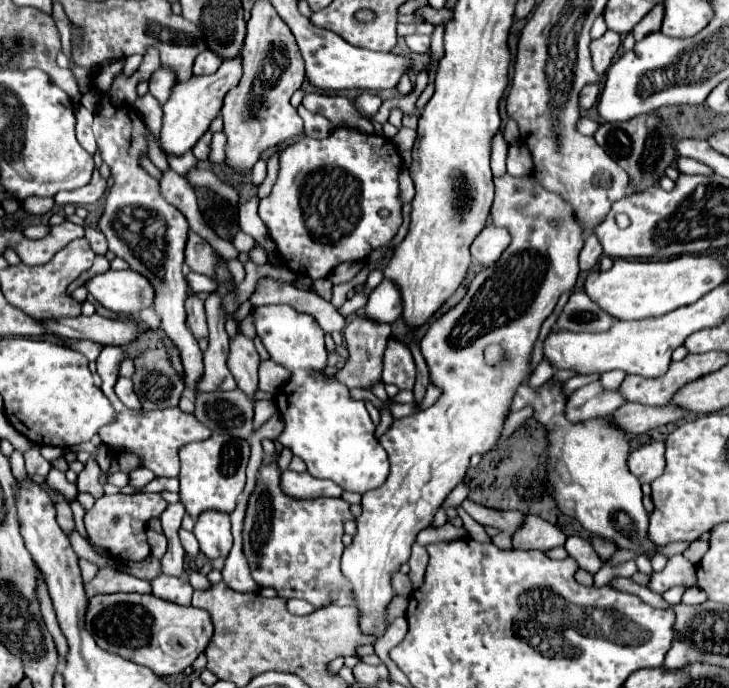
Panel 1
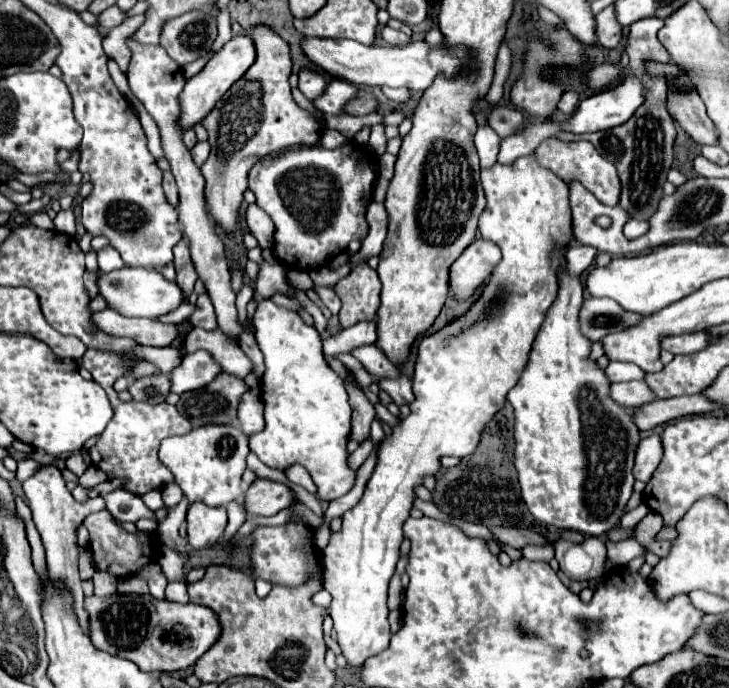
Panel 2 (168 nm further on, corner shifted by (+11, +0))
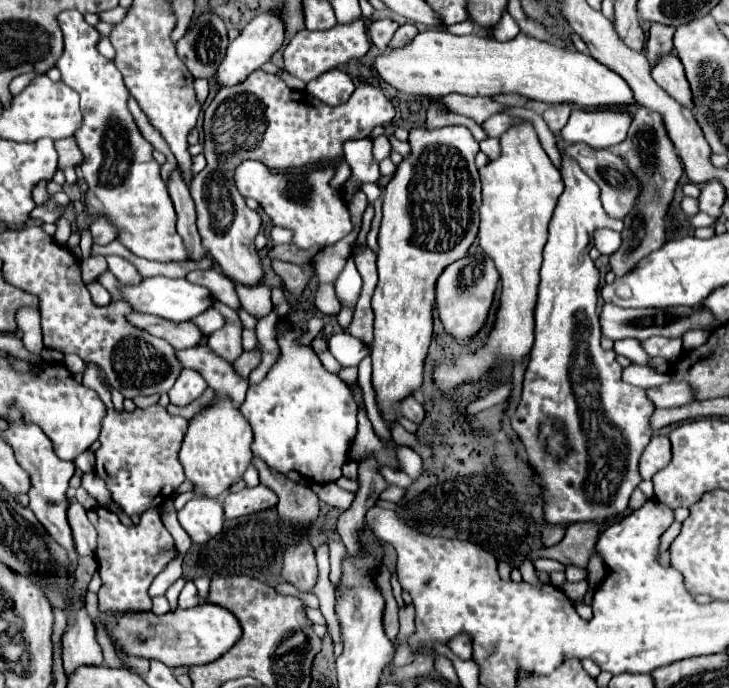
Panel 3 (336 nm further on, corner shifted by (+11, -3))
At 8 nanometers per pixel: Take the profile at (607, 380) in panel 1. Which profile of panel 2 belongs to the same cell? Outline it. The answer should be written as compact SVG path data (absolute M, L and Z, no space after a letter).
M610 363L606 367L606 377L610 379L610 383L616 381L634 381L634 379L644 379L644 371L632 363Z

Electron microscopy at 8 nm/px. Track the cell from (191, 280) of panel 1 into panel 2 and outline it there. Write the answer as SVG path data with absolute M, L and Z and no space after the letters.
M202 293L196 302L198 309L192 313L192 323L196 327L202 327L202 329L208 329L208 331L214 331L218 327L216 314L211 300L208 299L207 293Z

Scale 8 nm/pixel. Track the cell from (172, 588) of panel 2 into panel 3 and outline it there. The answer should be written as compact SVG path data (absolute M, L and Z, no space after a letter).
M186 582L184 590L182 590L180 598L178 598L180 608L192 608L192 606L196 606L198 602L200 602L200 600L198 600L198 592L196 592L194 582Z

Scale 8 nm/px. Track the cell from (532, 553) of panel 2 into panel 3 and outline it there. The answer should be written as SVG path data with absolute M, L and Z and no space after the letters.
M538 558L534 560L534 566L536 570L542 570L542 572L564 572L564 564L556 562L556 560L550 560L550 558Z

